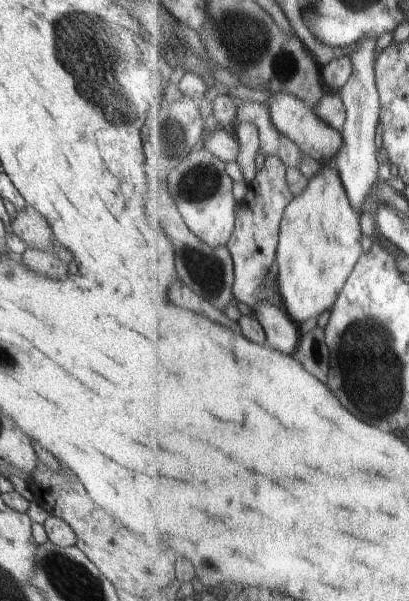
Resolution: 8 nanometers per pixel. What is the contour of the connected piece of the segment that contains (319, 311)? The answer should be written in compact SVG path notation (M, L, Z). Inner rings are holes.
M336 161L332 165L326 165L326 168L310 182L309 187L301 195L297 195L287 208L277 258L278 288L283 294L284 306L299 324L303 324L310 318L319 318L324 312L333 310L360 259L367 252L364 250L363 211L354 208L348 196L348 188L340 176L339 169L336 168Z

